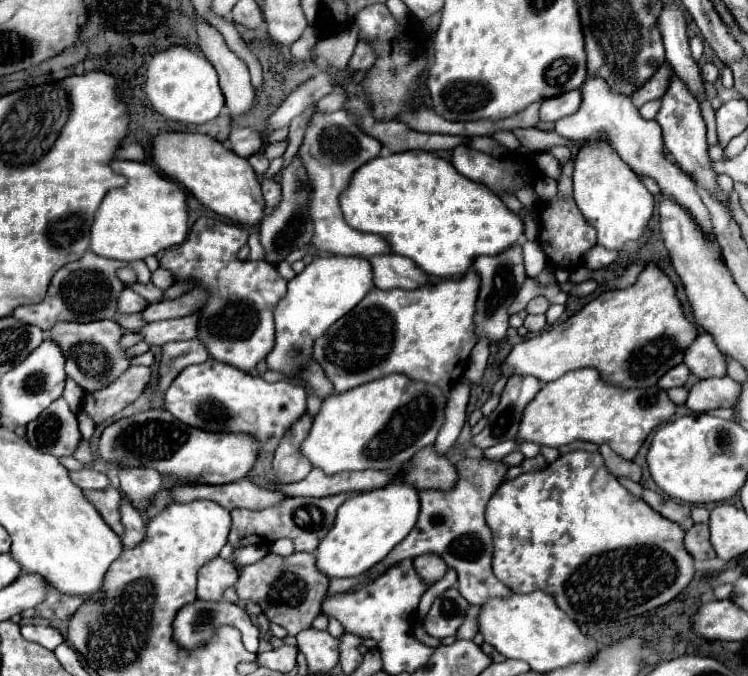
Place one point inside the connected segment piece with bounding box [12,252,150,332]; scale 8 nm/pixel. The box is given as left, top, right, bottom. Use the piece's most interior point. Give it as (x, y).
(86, 290)

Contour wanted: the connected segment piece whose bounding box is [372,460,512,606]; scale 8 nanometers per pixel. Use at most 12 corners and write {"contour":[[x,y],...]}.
{"contour":[[456,464],[450,492],[422,490],[412,532],[388,566],[436,552],[470,604],[512,592],[492,574],[484,508],[508,470]]}

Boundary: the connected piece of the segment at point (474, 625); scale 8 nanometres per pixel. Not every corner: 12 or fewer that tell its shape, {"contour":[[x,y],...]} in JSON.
{"contour":[[470,606],[456,638],[472,640],[478,634],[480,608]]}

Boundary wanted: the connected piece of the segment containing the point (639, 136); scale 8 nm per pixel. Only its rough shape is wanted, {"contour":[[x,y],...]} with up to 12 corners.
{"contour":[[602,78],[554,132],[606,134],[634,172],[652,178],[718,244],[694,180],[666,158],[662,128]]}

